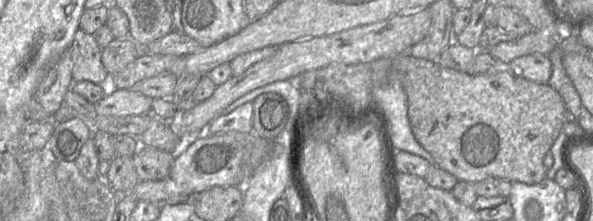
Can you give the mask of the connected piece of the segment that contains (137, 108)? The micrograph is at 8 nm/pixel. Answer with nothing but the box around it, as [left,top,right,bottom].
[95,89,152,115]

